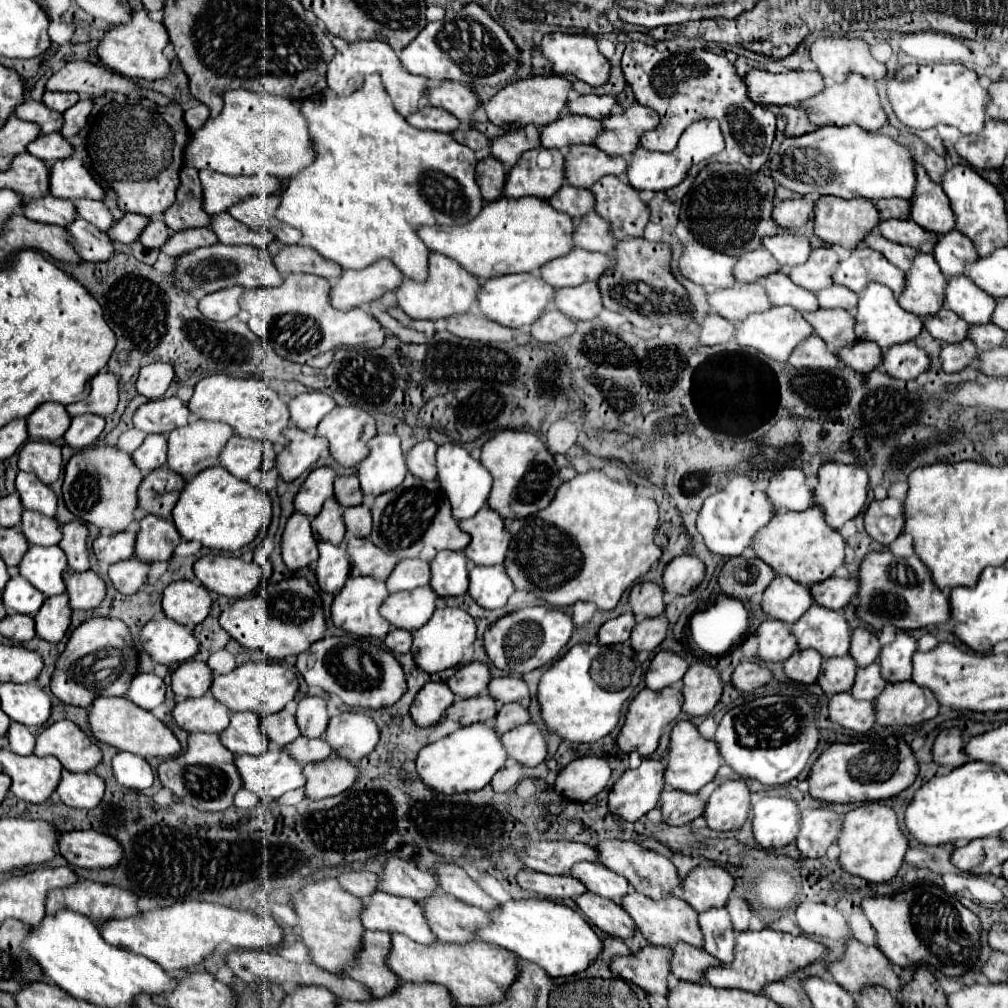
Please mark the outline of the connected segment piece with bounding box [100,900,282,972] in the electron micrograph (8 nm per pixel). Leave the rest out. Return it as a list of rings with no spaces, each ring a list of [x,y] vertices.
[[[184,900],[168,908],[140,912],[138,916],[106,920],[100,924],[100,934],[108,944],[146,956],[152,962],[160,964],[160,968],[166,972],[186,970],[200,964],[220,944],[228,944],[232,948],[262,950],[278,946],[282,942],[282,928],[270,916],[258,918],[252,912],[240,912],[200,900]]]

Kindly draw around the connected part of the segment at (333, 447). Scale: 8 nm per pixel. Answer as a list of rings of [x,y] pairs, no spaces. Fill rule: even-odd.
[[[336,406],[318,424],[316,434],[328,438],[330,454],[350,468],[368,456],[368,442],[376,436],[376,420],[356,406]]]

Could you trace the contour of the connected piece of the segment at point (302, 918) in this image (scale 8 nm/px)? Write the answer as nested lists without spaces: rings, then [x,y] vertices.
[[[318,880],[312,884],[306,884],[298,896],[292,896],[292,906],[298,916],[296,930],[302,938],[304,946],[308,948],[308,954],[312,962],[328,972],[338,972],[348,966],[360,948],[364,926],[360,924],[360,910],[362,900],[352,896],[350,892],[342,890],[336,880]]]

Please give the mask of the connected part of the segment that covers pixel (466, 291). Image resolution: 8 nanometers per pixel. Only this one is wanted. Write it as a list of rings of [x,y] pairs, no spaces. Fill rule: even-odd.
[[[430,252],[428,256],[428,278],[424,282],[404,278],[400,282],[400,288],[396,288],[398,306],[408,314],[410,318],[422,318],[422,320],[438,320],[448,318],[452,314],[466,314],[476,304],[478,294],[478,280],[468,274],[464,268],[460,268],[458,262],[446,258],[444,254]]]

